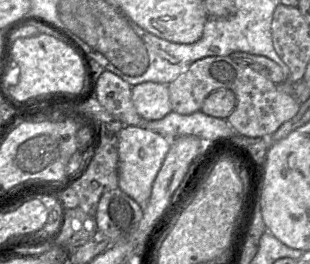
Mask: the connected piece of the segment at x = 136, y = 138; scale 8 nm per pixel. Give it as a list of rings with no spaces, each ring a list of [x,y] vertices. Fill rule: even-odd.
[[[124,126],[118,133],[118,187],[145,206],[151,196],[155,178],[171,147],[171,139],[158,132],[138,126]]]

